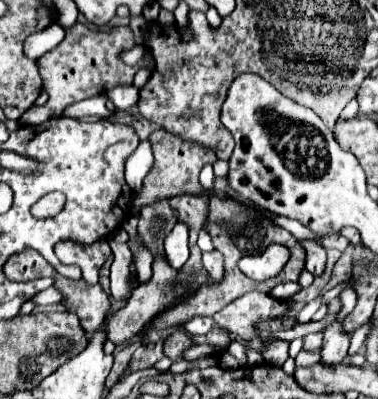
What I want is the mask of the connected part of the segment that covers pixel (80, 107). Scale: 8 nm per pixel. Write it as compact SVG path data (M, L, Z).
M99 94L93 98L88 98L72 104L67 107L63 116L70 118L80 118L83 116L98 116L103 119L109 119L113 112L110 112L106 108L106 103L108 101L108 97L106 94Z

